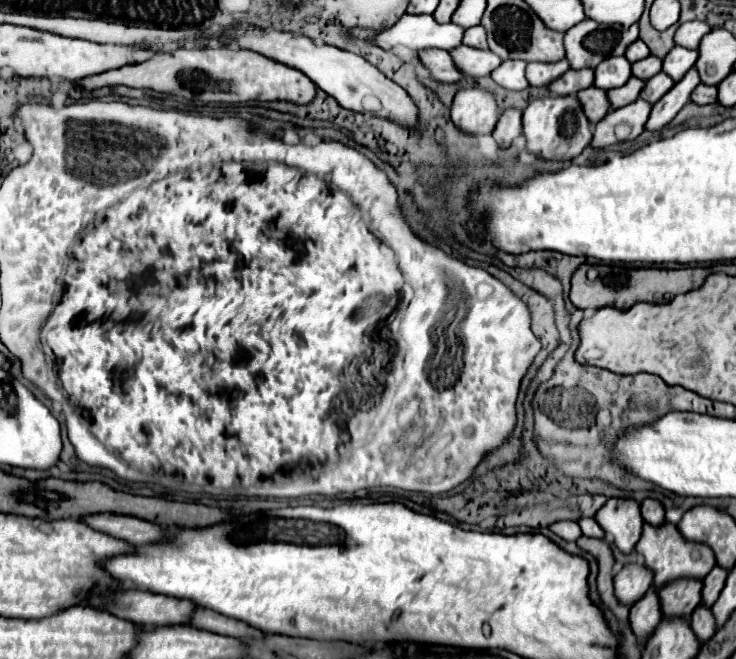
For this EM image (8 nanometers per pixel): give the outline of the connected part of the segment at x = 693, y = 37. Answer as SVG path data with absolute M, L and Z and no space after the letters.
M692 20L692 22L684 22L678 26L676 30L676 44L682 46L682 48L690 48L690 50L696 50L702 36L708 34L710 28L706 22L698 22L698 20Z

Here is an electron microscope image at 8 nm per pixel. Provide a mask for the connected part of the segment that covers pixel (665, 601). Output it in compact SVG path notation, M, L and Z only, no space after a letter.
M674 580L658 590L664 616L690 616L700 604L702 580Z

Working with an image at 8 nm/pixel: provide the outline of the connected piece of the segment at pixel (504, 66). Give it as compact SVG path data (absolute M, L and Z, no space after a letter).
M506 60L496 70L492 70L492 80L508 90L524 90L528 88L528 80L524 76L526 62L524 60Z

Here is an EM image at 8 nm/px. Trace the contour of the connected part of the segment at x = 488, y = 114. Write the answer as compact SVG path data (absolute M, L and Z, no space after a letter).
M460 90L452 102L452 122L464 134L490 134L498 122L498 106L490 92Z

